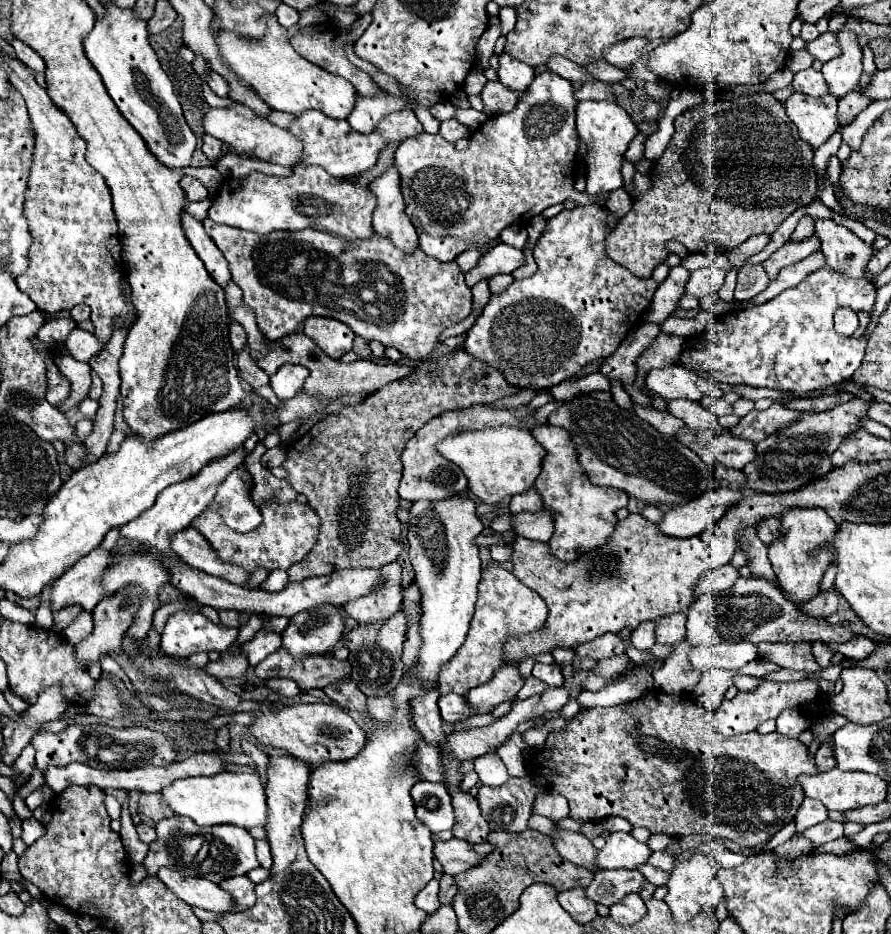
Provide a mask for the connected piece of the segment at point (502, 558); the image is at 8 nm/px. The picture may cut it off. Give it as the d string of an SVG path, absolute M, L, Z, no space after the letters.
M494 544L490 546L490 554L492 554L492 560L496 562L508 562L510 556L512 556L512 546L500 546L500 544Z

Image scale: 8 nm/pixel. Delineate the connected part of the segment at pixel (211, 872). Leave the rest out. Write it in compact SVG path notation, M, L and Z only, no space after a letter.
M170 816L156 824L158 838L150 844L150 852L144 858L144 868L148 876L156 876L158 870L172 868L184 876L206 878L210 882L222 882L232 876L248 874L252 868L260 866L254 854L254 838L240 826L220 824L220 826L198 826L186 816Z

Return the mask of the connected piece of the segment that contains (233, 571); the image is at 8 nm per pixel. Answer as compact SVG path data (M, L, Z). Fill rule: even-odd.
M188 526L188 530L180 530L170 538L170 548L176 556L180 556L190 566L208 572L212 576L224 578L232 584L244 586L250 580L250 574L240 570L236 564L224 564L208 546L204 536L196 532L196 528Z

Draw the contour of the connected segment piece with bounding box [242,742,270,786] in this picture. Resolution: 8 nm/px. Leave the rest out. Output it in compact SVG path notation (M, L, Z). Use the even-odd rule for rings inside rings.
M244 742L242 744L242 748L244 748L244 752L246 754L250 754L252 756L252 760L254 760L254 764L256 764L256 770L258 770L258 776L260 776L260 780L262 780L262 784L266 786L266 768L268 768L268 756L262 752L262 750L258 750L254 744L250 744L250 742Z

